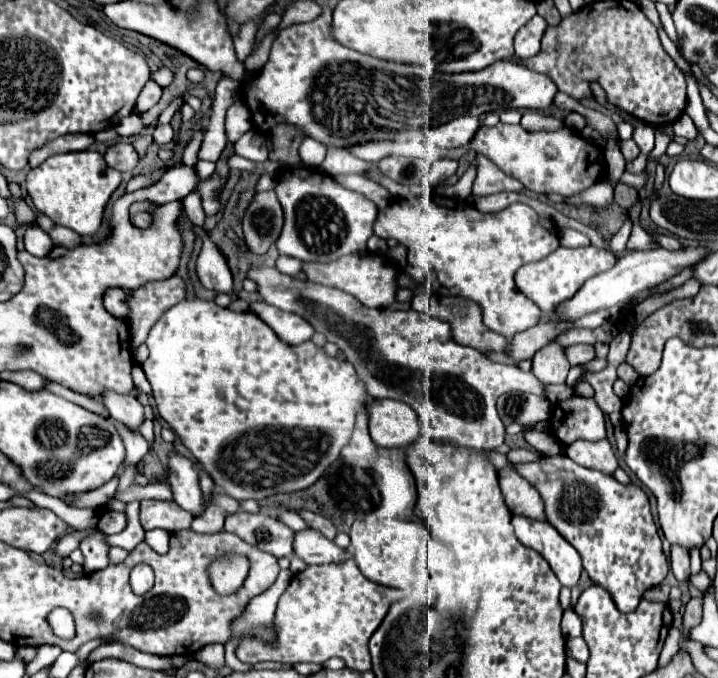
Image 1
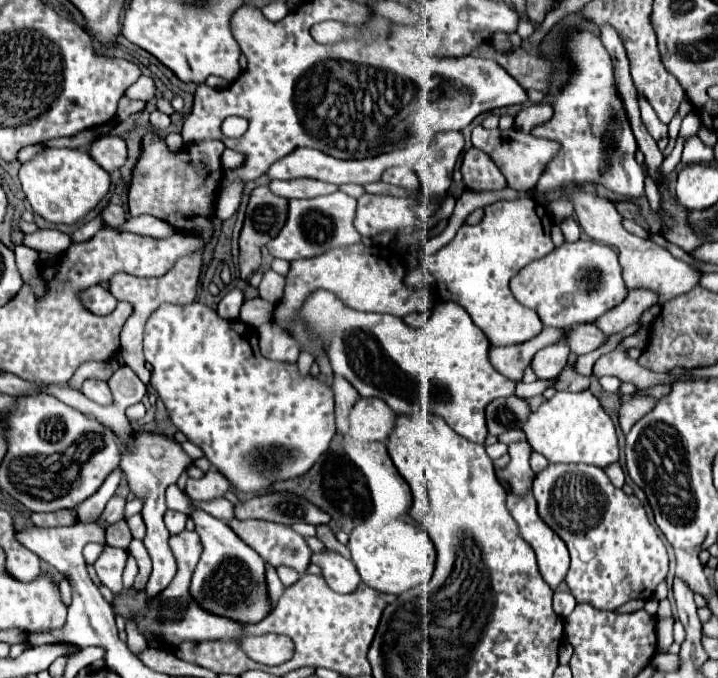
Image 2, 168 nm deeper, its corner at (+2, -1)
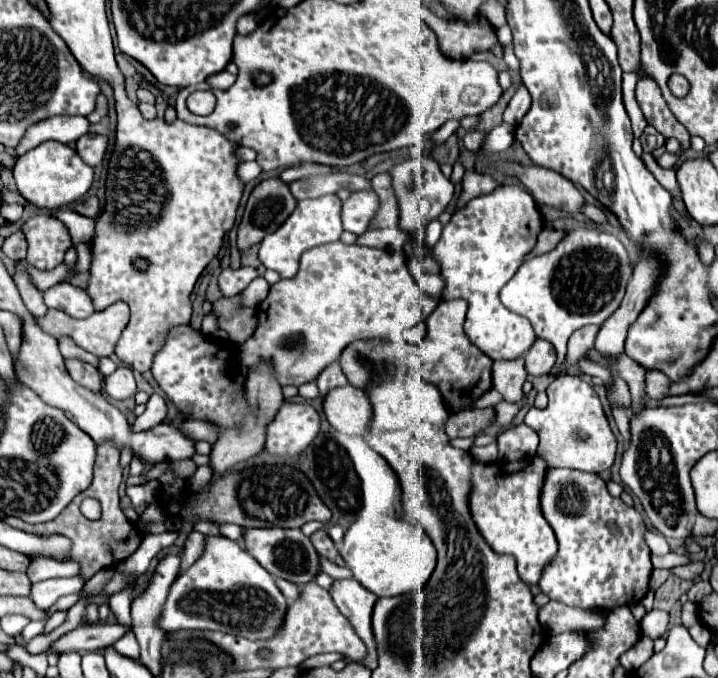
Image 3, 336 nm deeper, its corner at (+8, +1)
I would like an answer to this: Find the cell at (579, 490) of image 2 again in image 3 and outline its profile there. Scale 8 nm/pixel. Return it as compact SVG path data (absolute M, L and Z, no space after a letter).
M548 469L542 513L558 539L558 553L544 567L538 583L546 597L570 607L610 611L636 603L646 595L652 573L650 549L644 541L646 525L636 509L608 493L606 483L598 475L574 469Z

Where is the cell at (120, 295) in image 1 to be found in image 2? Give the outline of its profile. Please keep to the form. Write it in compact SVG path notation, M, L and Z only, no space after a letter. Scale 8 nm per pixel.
M94 285L82 293L82 303L94 313L94 315L108 315L116 309L118 299L102 285Z

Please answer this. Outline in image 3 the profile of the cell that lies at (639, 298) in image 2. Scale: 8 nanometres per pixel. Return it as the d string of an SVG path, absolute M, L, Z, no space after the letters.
M522 357L492 365L492 385L504 397L504 401L510 403L522 401L524 381L526 381L526 369Z

